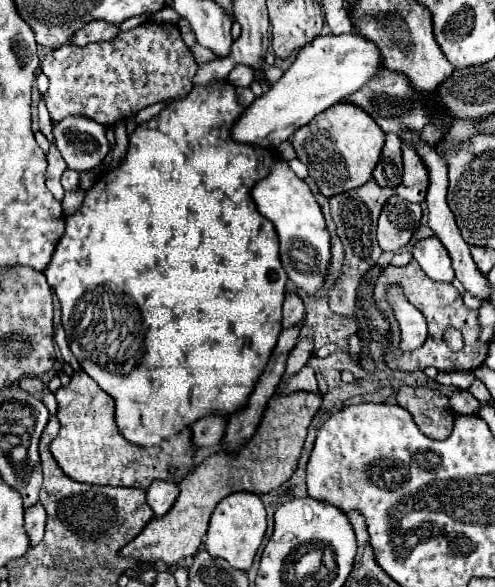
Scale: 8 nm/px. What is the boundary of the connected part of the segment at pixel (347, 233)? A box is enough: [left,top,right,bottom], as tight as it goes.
[329,180,393,314]

